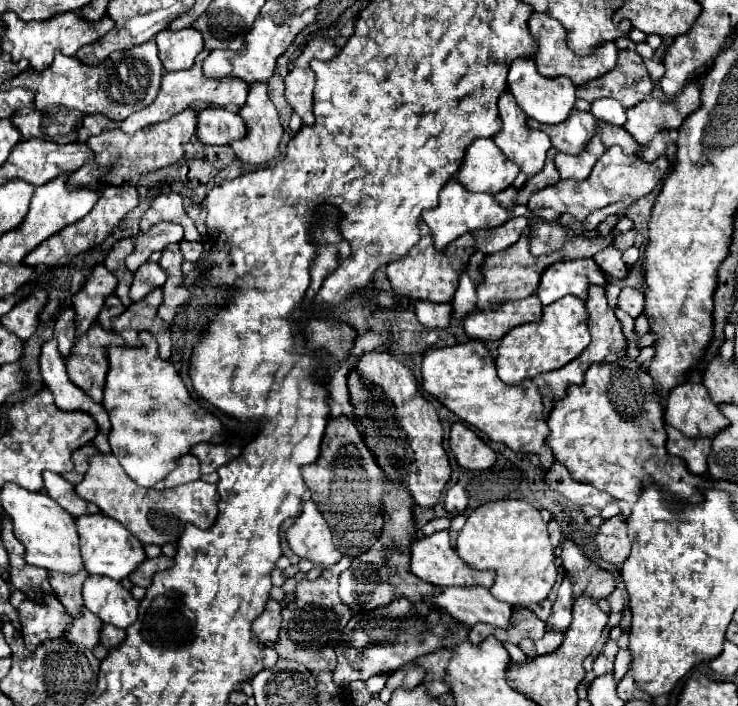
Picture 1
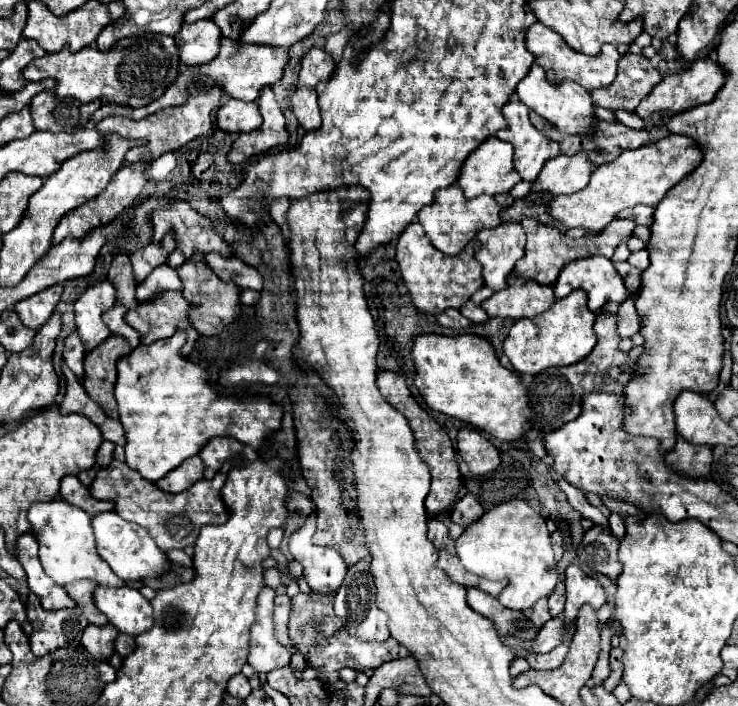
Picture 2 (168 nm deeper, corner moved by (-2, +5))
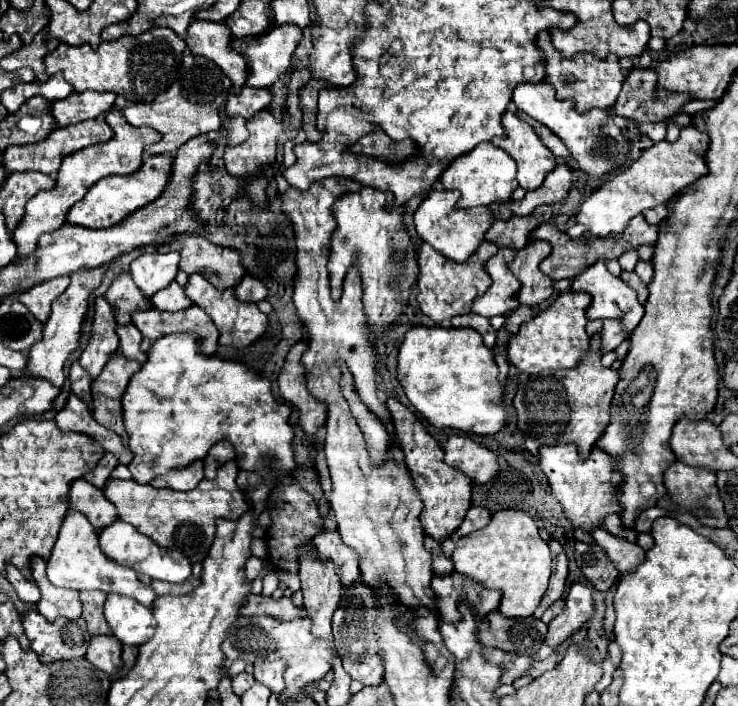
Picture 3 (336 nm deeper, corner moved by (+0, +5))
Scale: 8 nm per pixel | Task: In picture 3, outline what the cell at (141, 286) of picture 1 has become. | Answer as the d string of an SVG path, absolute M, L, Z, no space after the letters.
M173 281L169 287L157 291L157 295L153 295L151 303L153 303L153 307L157 307L161 311L181 311L181 309L187 309L193 305L177 281Z

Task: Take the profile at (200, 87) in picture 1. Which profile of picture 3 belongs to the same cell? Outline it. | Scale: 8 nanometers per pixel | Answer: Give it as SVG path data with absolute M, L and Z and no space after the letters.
M285 23L273 27L271 31L249 37L235 39L233 47L241 53L249 53L249 87L271 87L291 63L291 55L303 37L301 27Z

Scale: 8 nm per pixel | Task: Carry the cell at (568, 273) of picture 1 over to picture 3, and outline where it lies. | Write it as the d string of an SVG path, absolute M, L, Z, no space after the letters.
M595 263L593 267L587 267L585 273L577 275L577 279L573 279L573 289L593 295L593 303L587 309L587 319L619 319L623 323L625 333L631 333L643 317L645 309L637 301L637 293L633 289L629 289L619 277L611 275L607 271L605 263Z

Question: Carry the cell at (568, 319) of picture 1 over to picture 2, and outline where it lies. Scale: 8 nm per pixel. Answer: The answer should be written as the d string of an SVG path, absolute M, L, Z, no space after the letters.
M571 291L567 297L557 299L539 319L519 319L509 329L507 339L503 341L503 353L511 361L517 373L537 375L549 367L573 365L579 359L587 357L595 347L595 313L587 309L587 297L583 291Z

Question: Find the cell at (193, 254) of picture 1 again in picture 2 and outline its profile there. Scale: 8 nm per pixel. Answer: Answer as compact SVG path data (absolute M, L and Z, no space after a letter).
M205 253L203 261L221 281L231 281L243 289L255 289L255 291L261 291L263 287L261 275L251 265L245 265L241 259L237 259L235 255L223 257L217 253Z

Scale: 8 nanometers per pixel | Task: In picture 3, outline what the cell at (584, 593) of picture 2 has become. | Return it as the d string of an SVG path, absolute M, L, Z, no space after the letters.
M581 583L571 585L563 611L547 625L549 627L549 633L545 639L547 645L549 647L561 645L575 631L579 631L591 615L593 615L593 599L591 599L589 587L585 587Z

